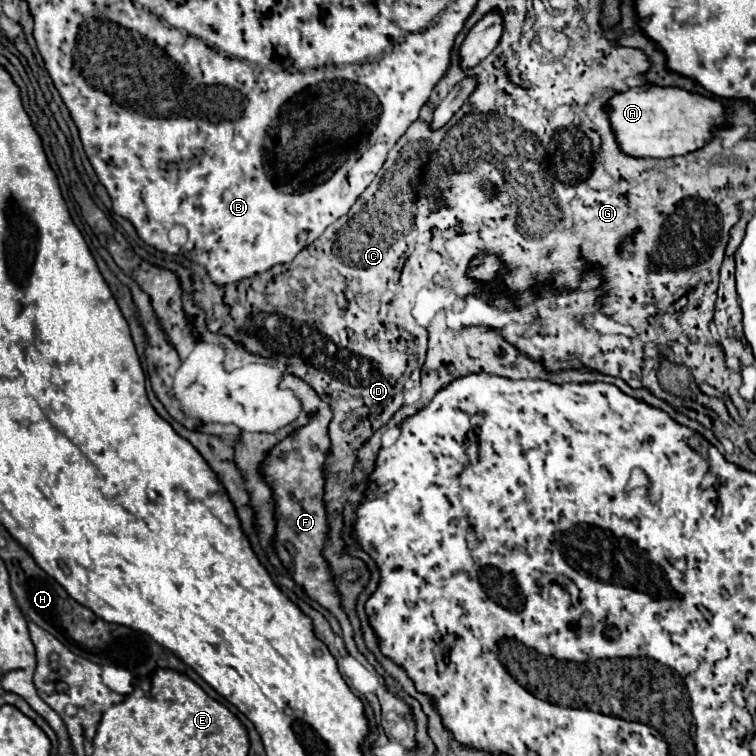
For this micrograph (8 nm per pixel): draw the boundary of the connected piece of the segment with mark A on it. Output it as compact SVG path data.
M642 84L614 94L604 106L620 152L636 158L670 158L694 152L702 148L714 136L714 128L724 122L724 108L720 102L690 94L682 88Z

